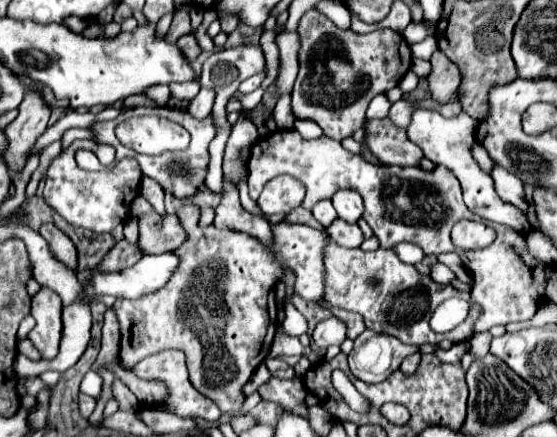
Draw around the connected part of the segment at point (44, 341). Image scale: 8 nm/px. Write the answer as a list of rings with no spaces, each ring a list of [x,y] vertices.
[[[42,288],[32,298],[32,316],[36,326],[30,330],[28,338],[42,354],[44,360],[52,360],[58,354],[62,338],[62,300],[56,292]]]

